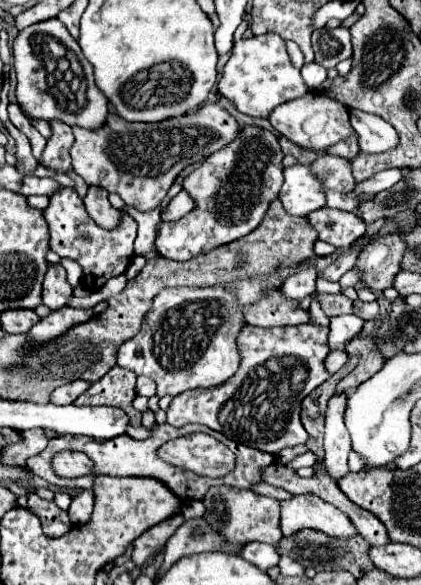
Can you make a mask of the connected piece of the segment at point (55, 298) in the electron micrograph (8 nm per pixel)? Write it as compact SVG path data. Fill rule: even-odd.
M49 264L43 280L43 304L51 310L59 310L67 304L73 288L65 278L65 268L61 264Z

